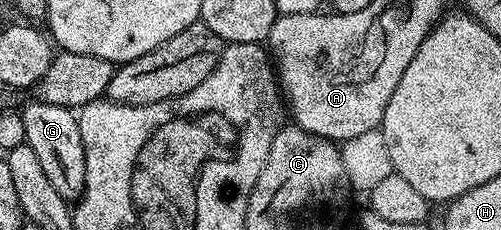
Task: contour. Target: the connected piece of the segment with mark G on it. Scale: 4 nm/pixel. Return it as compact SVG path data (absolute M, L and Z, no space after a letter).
M36 100L30 102L26 110L20 111L25 145L31 148L31 152L35 152L55 192L59 192L59 196L63 196L66 202L76 203L85 187L85 153L77 114L67 108L59 108L59 104L43 104Z

